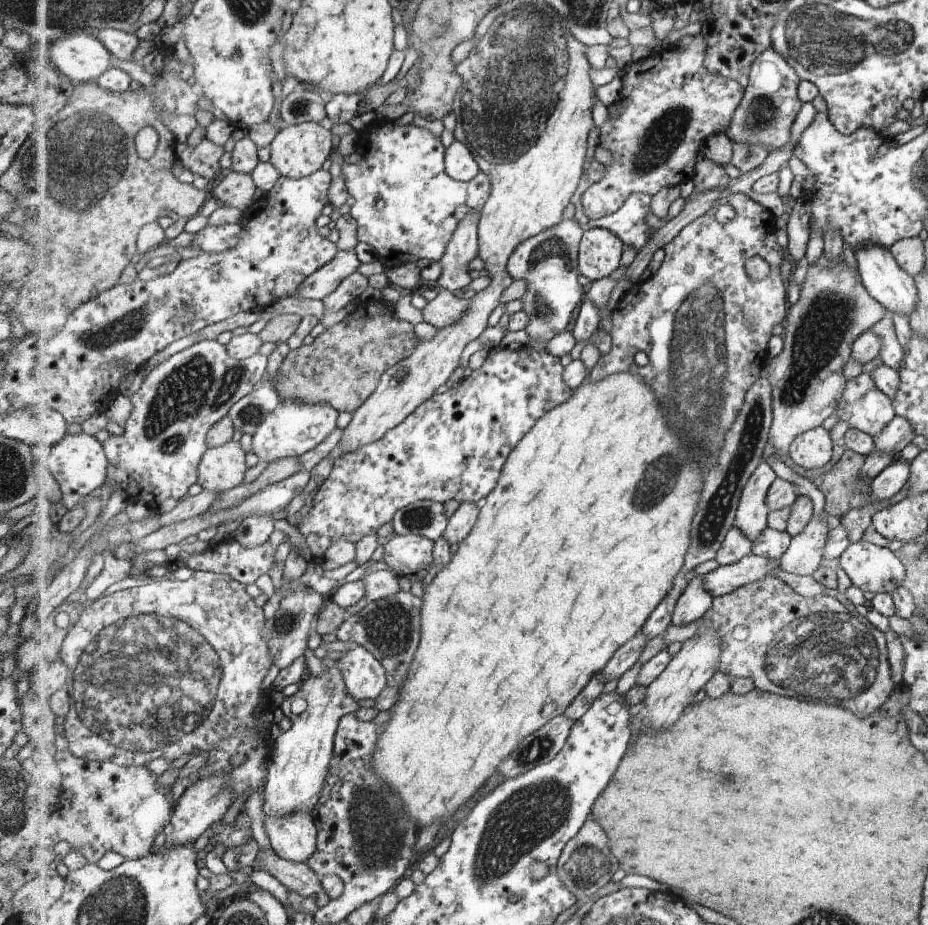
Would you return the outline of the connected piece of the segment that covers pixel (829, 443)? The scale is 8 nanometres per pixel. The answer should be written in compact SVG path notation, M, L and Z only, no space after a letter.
M819 426L798 436L791 446L790 455L805 468L822 468L834 458L835 443L830 431Z

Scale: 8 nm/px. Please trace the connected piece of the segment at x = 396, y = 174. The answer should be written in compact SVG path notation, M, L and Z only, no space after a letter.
M384 112L380 114L379 118L374 120L371 124L367 125L363 132L360 133L357 150L354 154L345 157L342 164L342 173L346 185L346 190L355 198L355 203L351 208L351 213L356 217L359 222L359 240L364 241L373 246L380 261L385 267L402 266L408 262L418 262L418 260L436 260L442 262L446 256L449 244L453 241L453 236L461 226L461 222L469 217L472 213L482 213L493 196L493 182L489 174L483 171L471 181L459 181L455 179L447 170L447 149L442 144L442 138L436 136L432 130L416 126L411 120L410 124L404 124L400 119L402 112L398 115Z

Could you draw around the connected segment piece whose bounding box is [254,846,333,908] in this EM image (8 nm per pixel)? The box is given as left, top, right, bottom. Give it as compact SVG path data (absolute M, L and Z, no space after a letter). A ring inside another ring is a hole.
M271 846L270 849L259 851L254 864L259 865L261 870L268 870L282 884L285 884L289 889L294 890L304 898L315 898L320 908L328 906L333 901L333 898L328 894L324 886L324 876L317 873L308 862L296 862L282 858Z

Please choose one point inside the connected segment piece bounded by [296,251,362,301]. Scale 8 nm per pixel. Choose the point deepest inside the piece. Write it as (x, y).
(327, 280)

